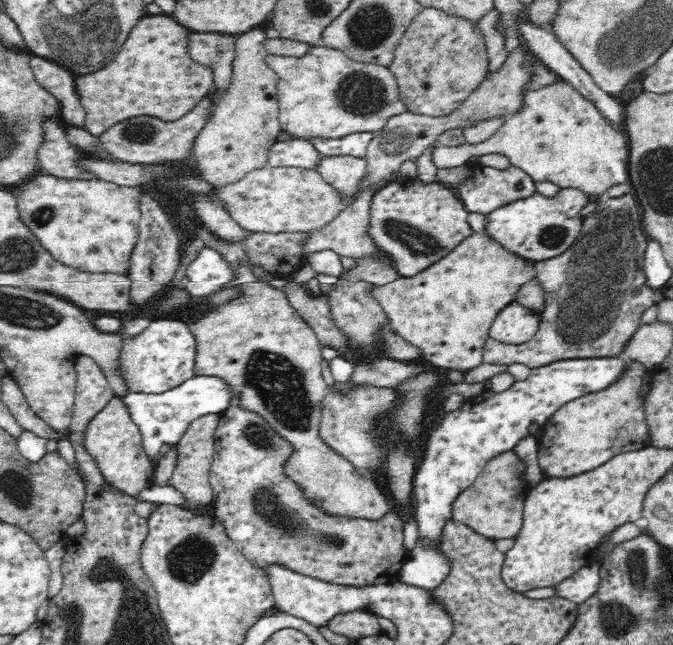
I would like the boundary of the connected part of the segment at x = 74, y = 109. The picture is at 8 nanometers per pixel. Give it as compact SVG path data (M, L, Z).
M34 54L30 58L30 68L34 72L36 82L54 98L58 98L62 122L82 126L86 112L76 92L76 76L70 70L62 68L60 64L54 64L46 58L38 58Z

